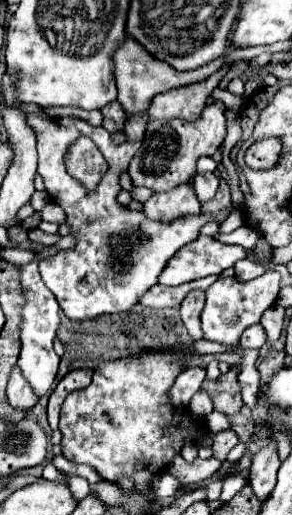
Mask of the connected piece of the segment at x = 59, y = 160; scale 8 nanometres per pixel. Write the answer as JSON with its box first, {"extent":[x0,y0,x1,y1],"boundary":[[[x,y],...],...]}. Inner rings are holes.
{"extent":[27,115,233,321],"boundary":[[[29,115],[27,121],[37,133],[37,151],[39,151],[37,173],[43,177],[49,197],[55,197],[55,203],[63,207],[71,235],[77,239],[75,247],[61,249],[57,255],[39,261],[43,283],[57,297],[63,313],[73,321],[95,319],[105,313],[129,311],[133,305],[137,305],[143,293],[149,291],[159,281],[159,275],[163,273],[167,261],[183,245],[199,237],[201,227],[205,223],[209,221],[223,223],[233,211],[225,209],[217,213],[191,215],[175,221],[151,221],[143,211],[133,211],[117,201],[117,195],[121,193],[119,179],[123,173],[127,173],[131,159],[141,147],[141,141],[129,143],[125,141],[121,145],[113,145],[109,133],[103,127],[93,127],[77,117],[47,121],[37,115]],[[79,137],[89,137],[101,149],[109,163],[109,171],[101,179],[97,191],[87,191],[65,169],[67,149]]]}

